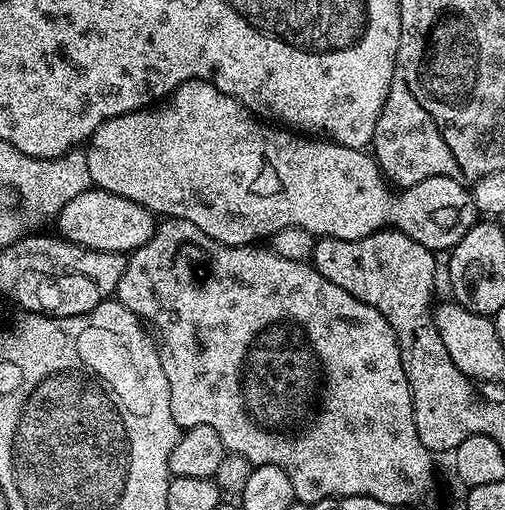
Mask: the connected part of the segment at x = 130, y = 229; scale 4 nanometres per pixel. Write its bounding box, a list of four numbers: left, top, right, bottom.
[57,187,157,255]

